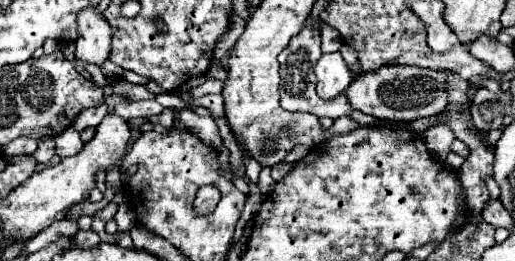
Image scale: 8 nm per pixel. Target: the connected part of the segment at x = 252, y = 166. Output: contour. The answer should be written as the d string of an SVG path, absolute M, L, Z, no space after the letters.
M242 147L242 161L244 161L244 165L246 165L246 175L250 177L250 181L252 181L252 183L256 183L256 181L258 181L258 173L260 173L262 165L260 165L258 161L250 159L250 155L246 153L246 149L244 149L244 147Z

